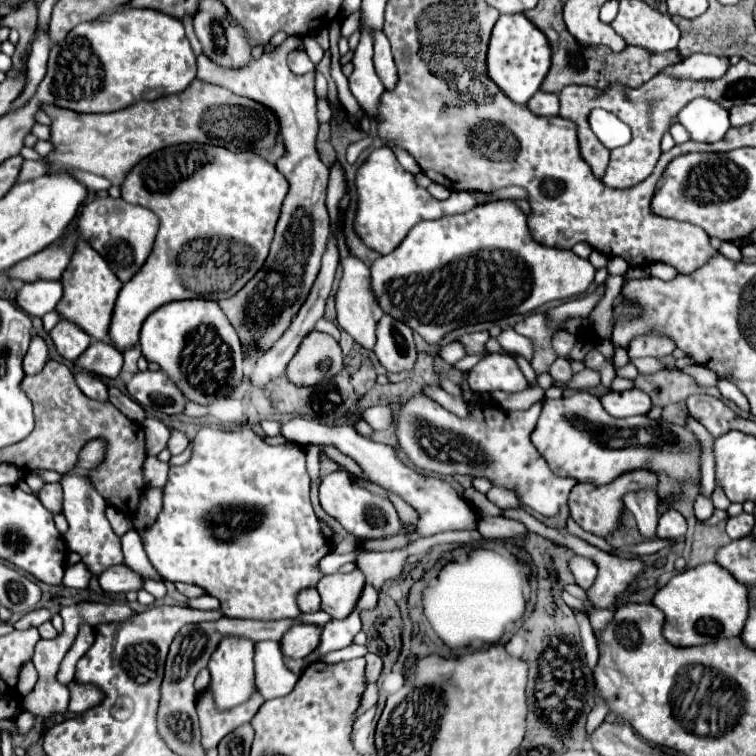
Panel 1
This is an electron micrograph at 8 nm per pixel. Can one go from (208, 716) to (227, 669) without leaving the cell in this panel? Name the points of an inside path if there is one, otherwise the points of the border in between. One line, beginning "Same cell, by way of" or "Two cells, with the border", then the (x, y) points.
Two cells, with the border (205, 690), (213, 696), (215, 708), (220, 711), (231, 711), (233, 708), (247, 703), (247, 700), (250, 700), (256, 694), (256, 691)

